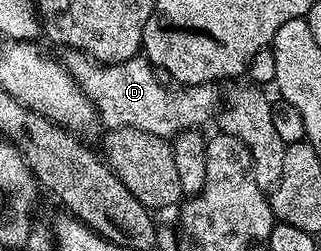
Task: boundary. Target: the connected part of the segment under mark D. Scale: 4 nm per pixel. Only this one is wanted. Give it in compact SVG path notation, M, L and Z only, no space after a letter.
M69 51L64 54L63 64L75 79L75 83L91 99L95 107L100 124L106 130L111 129L134 129L135 131L147 131L156 137L172 139L185 129L196 129L204 126L204 121L209 121L218 112L217 104L221 97L217 94L218 86L210 83L208 85L186 85L184 87L172 87L168 89L160 81L158 70L145 60L144 56L138 55L127 59L118 65L102 65L93 57L88 57L86 53Z

